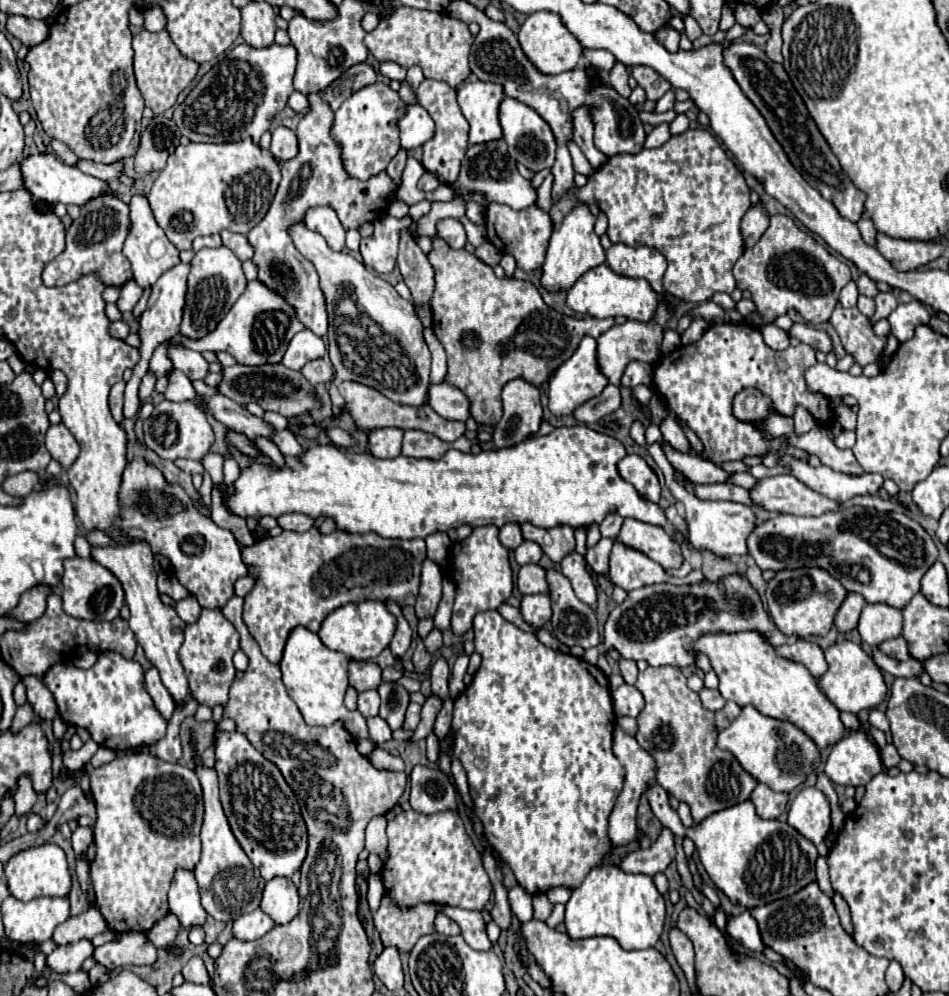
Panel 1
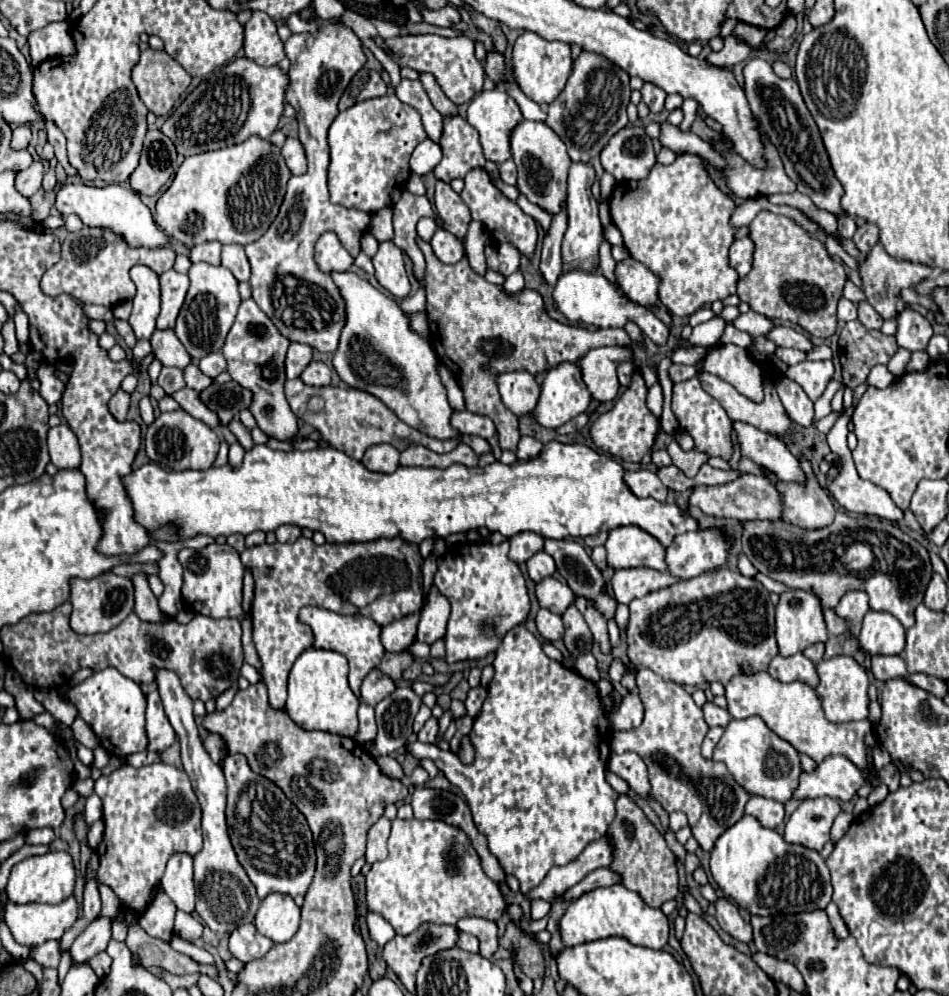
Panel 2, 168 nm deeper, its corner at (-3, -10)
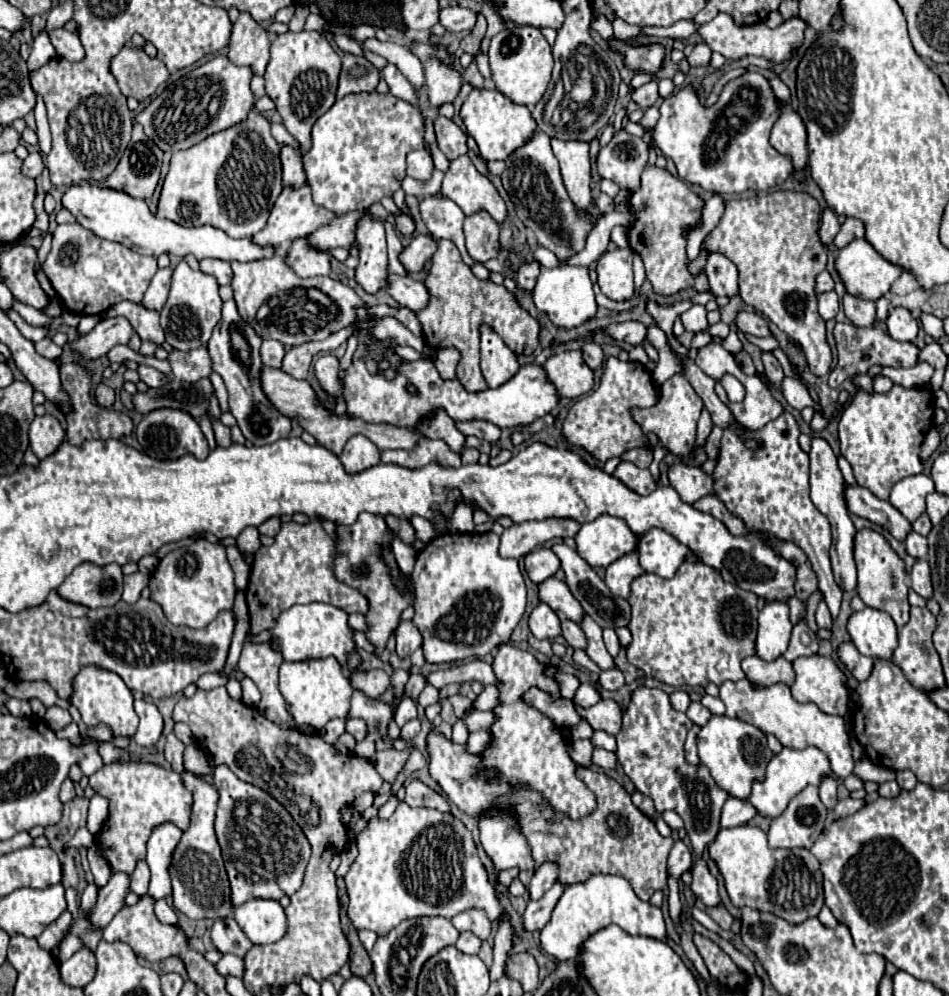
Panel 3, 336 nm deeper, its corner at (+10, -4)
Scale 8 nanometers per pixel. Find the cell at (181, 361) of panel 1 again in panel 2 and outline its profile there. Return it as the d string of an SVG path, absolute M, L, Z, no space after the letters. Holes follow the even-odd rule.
M172 329L154 331L150 343L154 347L156 357L166 367L178 367L180 371L184 371L190 365L190 361L192 361L188 351L182 347L182 343L178 343L178 337L174 335Z

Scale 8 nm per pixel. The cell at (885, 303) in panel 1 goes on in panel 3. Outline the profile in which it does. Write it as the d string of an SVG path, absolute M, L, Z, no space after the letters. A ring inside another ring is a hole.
M857 239L857 241L851 241L845 249L839 251L837 259L835 259L835 269L847 289L847 293L855 295L855 297L861 297L861 299L873 299L877 301L879 297L887 295L887 291L891 289L893 281L903 273L901 267L885 261L875 249L873 245L867 241L867 239Z

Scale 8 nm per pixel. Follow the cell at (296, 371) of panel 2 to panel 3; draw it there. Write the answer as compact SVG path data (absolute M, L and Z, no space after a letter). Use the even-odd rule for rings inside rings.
M267 339L267 341L261 343L261 359L263 359L263 365L269 365L269 367L279 369L283 357L285 357L285 347L279 341Z

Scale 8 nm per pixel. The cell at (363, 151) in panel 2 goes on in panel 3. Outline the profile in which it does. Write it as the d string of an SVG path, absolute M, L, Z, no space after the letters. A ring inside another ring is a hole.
M359 93L337 99L335 105L313 125L313 145L303 155L307 183L311 187L313 201L337 215L353 209L369 209L383 197L393 195L401 187L401 181L405 177L405 155L409 151L425 147L425 121L421 111L415 105L409 105L407 101L401 101L393 95L385 95L383 101L379 101L379 97L381 95L377 93Z

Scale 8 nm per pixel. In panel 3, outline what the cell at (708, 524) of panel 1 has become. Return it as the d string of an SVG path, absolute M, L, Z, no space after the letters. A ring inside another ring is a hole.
M649 529L649 533L641 535L637 541L637 555L645 573L669 579L675 575L681 561L685 561L689 549L663 529Z

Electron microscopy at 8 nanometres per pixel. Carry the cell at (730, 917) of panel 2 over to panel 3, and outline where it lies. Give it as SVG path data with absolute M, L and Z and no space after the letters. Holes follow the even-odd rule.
M639 687L633 693L631 705L623 715L623 727L617 735L617 759L623 771L633 781L633 785L643 795L653 799L657 813L675 809L685 821L687 835L691 835L691 849L697 855L691 867L691 875L693 875L691 891L707 907L713 907L721 903L721 897L717 891L717 879L709 873L709 867L701 859L701 855L705 847L719 833L719 813L729 795L717 787L717 783L713 781L705 765L697 765L697 767L687 765L683 743L691 725L693 723L685 713L679 713L671 707L667 693L663 693L661 689Z

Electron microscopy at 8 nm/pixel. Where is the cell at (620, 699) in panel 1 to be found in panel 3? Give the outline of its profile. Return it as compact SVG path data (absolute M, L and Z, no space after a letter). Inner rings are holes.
M599 701L597 705L583 709L581 717L585 717L595 731L605 731L605 733L615 737L621 729L623 709L615 701Z

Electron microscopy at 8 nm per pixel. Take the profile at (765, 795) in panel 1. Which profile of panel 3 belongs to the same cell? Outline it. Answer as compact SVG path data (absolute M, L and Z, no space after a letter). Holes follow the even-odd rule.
M729 797L721 809L721 819L719 825L723 829L729 827L737 827L737 825L745 825L749 819L753 819L757 815L757 811L753 809L753 805L749 805L745 799L735 799Z

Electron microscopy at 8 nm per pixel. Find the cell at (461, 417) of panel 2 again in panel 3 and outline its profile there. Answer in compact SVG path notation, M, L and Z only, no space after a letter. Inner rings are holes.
M467 421L467 423L457 423L457 429L463 435L475 435L479 439L485 439L489 443L495 443L501 437L501 429L489 421Z

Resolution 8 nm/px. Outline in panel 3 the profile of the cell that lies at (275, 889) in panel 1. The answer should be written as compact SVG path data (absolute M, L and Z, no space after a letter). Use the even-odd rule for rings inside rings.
M251 899L239 905L235 909L235 921L255 945L275 943L287 931L283 907L277 901L267 899Z

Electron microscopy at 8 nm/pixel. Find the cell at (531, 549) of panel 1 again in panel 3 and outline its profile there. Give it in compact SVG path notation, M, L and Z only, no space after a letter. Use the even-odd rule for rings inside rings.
M537 547L525 557L525 569L529 579L539 585L561 569L561 561L549 547Z

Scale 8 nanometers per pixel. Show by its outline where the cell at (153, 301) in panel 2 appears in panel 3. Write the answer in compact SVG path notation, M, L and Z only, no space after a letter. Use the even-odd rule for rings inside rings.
M125 317L117 319L103 319L97 323L97 327L87 333L85 337L79 337L69 343L69 347L79 353L87 361L95 361L109 353L111 347L119 343L129 343L133 335L133 327Z

